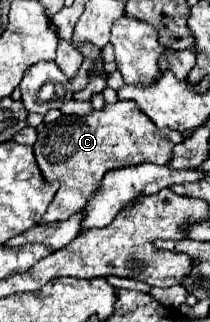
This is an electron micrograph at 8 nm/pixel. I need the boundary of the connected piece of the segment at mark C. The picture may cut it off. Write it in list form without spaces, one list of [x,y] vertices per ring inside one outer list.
[[[116,101],[112,105],[106,103],[104,109],[92,109],[84,117],[64,115],[60,121],[46,125],[42,131],[38,131],[34,155],[42,175],[46,175],[46,179],[58,179],[60,189],[54,203],[42,217],[42,223],[66,221],[74,213],[82,211],[94,191],[98,191],[104,173],[112,169],[140,163],[168,165],[172,159],[172,147],[182,139],[184,137],[180,133],[156,127],[132,101]]]

